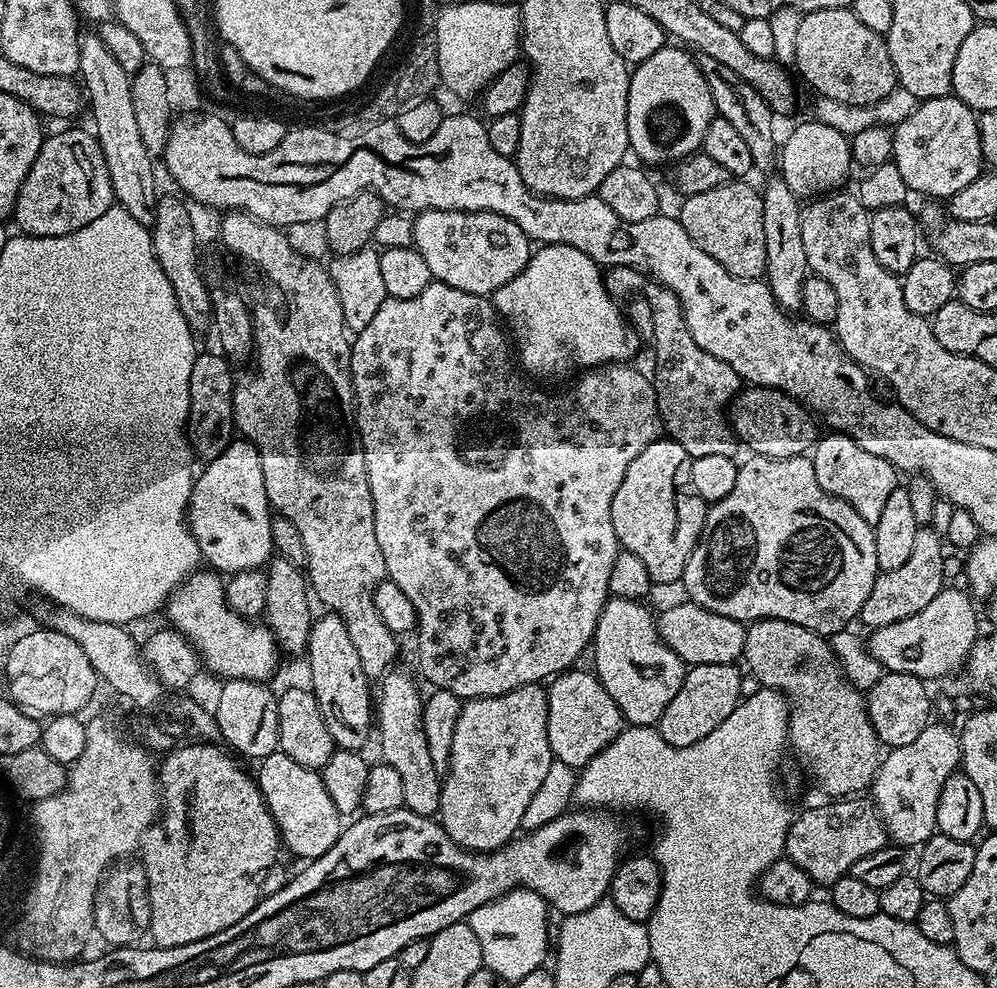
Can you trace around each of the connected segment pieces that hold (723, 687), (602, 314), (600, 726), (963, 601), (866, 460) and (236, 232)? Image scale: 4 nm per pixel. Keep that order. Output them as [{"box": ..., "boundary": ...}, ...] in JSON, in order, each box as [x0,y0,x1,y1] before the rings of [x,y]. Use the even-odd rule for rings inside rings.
[{"box":[658,664,742,746],"boundary":[[[736,664],[691,665],[684,673],[682,690],[674,694],[662,714],[658,725],[660,737],[670,742],[670,746],[694,746],[694,742],[702,742],[710,730],[722,726],[742,699],[742,673],[738,669]]]},{"box":[490,244,638,380],"boundary":[[[545,244],[537,247],[535,251],[533,251],[531,258],[526,262],[524,269],[510,282],[506,282],[506,286],[502,286],[499,290],[492,293],[490,299],[497,313],[502,317],[507,331],[510,333],[510,340],[514,345],[514,352],[518,357],[519,367],[523,369],[529,377],[541,376],[544,380],[556,380],[559,376],[570,375],[575,368],[580,368],[579,370],[591,370],[613,362],[631,361],[633,359],[631,356],[636,352],[638,337],[636,333],[632,331],[625,313],[622,311],[621,305],[619,308],[619,306],[616,305],[619,303],[617,303],[606,290],[601,265],[595,264],[586,254],[582,254],[582,250],[574,250],[574,246],[566,246],[565,244]]]},{"box":[547,671,625,770],"boundary":[[[595,671],[560,673],[547,685],[548,693],[548,737],[553,757],[566,766],[577,770],[584,767],[625,727],[624,715],[618,710],[614,698],[606,694]]]},{"box":[866,586,978,682],"boundary":[[[945,586],[934,602],[918,610],[918,614],[910,614],[910,618],[902,618],[902,622],[890,622],[890,626],[875,629],[866,640],[872,656],[878,658],[887,671],[908,672],[925,682],[940,680],[950,675],[959,664],[961,667],[978,639],[974,600],[961,588]]]},{"box":[810,431,898,526],"boundary":[[[829,431],[827,435],[821,435],[810,452],[818,486],[822,486],[826,494],[834,494],[834,498],[842,498],[842,502],[854,506],[860,517],[866,518],[868,524],[875,526],[890,494],[894,494],[898,486],[895,466],[886,462],[886,458],[878,458],[878,454],[862,450],[862,446],[858,446],[858,442],[854,442],[854,438],[850,438],[845,432]]]},{"box":[219,212,401,673],"boundary":[[[245,212],[223,213],[221,222],[221,232],[219,239],[232,252],[237,252],[246,263],[252,268],[260,271],[260,276],[277,292],[277,304],[252,304],[250,311],[252,314],[252,333],[254,334],[254,363],[251,365],[252,372],[248,372],[244,377],[237,379],[232,385],[232,423],[235,431],[243,439],[255,444],[258,450],[258,458],[262,458],[262,478],[266,482],[266,498],[268,505],[272,507],[273,513],[284,516],[290,522],[294,522],[300,534],[302,534],[303,545],[306,546],[306,558],[308,564],[306,575],[310,585],[310,592],[317,601],[321,600],[325,604],[327,611],[331,615],[342,618],[346,630],[350,634],[354,647],[358,650],[358,659],[367,667],[369,673],[383,673],[396,660],[396,655],[400,652],[401,641],[395,636],[386,622],[382,622],[382,617],[378,614],[376,605],[376,591],[378,586],[388,575],[386,570],[386,558],[382,558],[382,549],[378,547],[378,538],[374,534],[374,502],[370,494],[370,482],[366,478],[366,458],[362,450],[360,435],[356,429],[356,395],[352,385],[352,340],[350,333],[343,320],[342,303],[338,298],[331,275],[323,263],[321,265],[316,260],[311,260],[308,256],[303,256],[294,245],[288,241],[289,233],[279,228],[273,228],[271,224],[264,224],[260,220],[254,219]]]}]

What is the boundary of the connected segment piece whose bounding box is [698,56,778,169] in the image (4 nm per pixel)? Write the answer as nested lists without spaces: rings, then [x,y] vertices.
[[[700,56],[698,63],[706,78],[706,86],[710,86],[710,94],[716,107],[715,115],[726,118],[726,122],[731,122],[737,128],[738,135],[746,141],[750,158],[757,169],[768,168],[771,164],[773,166],[778,156],[778,138],[776,140],[776,132],[772,129],[774,113],[768,103],[760,97],[758,90],[754,90],[754,86],[738,78],[738,74],[722,66],[722,62],[709,56]]]

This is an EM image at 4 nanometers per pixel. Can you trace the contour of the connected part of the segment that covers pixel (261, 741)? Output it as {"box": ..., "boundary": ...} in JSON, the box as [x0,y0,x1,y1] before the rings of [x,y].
{"box":[214,680,280,762],"boundary":[[[224,680],[221,685],[220,697],[216,700],[216,708],[214,707],[221,741],[241,757],[249,756],[253,762],[265,760],[280,746],[277,693],[272,693],[267,683],[255,680]]]}

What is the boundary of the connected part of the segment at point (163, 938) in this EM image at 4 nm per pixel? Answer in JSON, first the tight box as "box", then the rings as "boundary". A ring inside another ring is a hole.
{"box":[142,742,282,948],"boundary":[[[197,742],[174,748],[159,761],[164,836],[153,844],[145,843],[142,848],[144,877],[148,880],[152,906],[150,940],[157,948],[202,942],[202,938],[222,934],[222,930],[230,930],[234,922],[242,922],[262,898],[260,881],[264,873],[277,863],[276,851],[281,851],[282,841],[272,812],[266,806],[260,785],[236,765],[235,759],[237,757],[223,747]]]}

